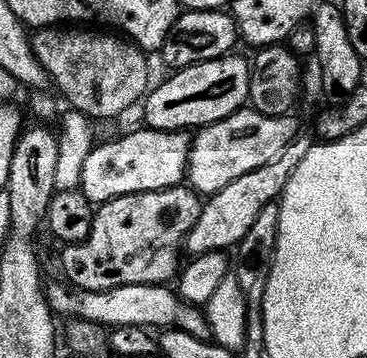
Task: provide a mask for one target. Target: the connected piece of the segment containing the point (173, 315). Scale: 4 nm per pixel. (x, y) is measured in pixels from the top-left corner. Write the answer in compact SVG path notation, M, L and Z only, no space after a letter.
M63 281L60 282L52 282L49 286L47 283L44 290L44 299L47 300L53 315L65 314L65 319L91 322L100 328L156 326L155 328L190 332L190 336L199 338L212 338L207 313L201 307L185 302L171 285L155 282L154 284L122 284L118 288L105 290L77 290Z

